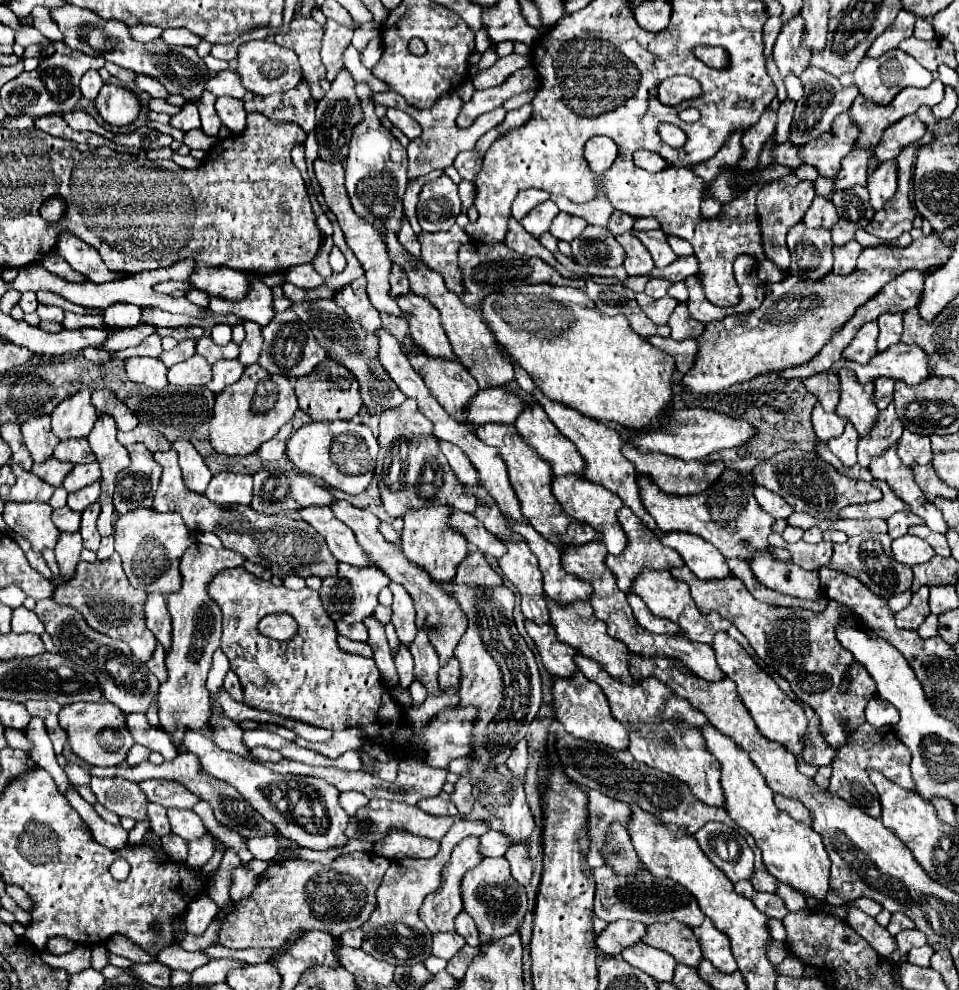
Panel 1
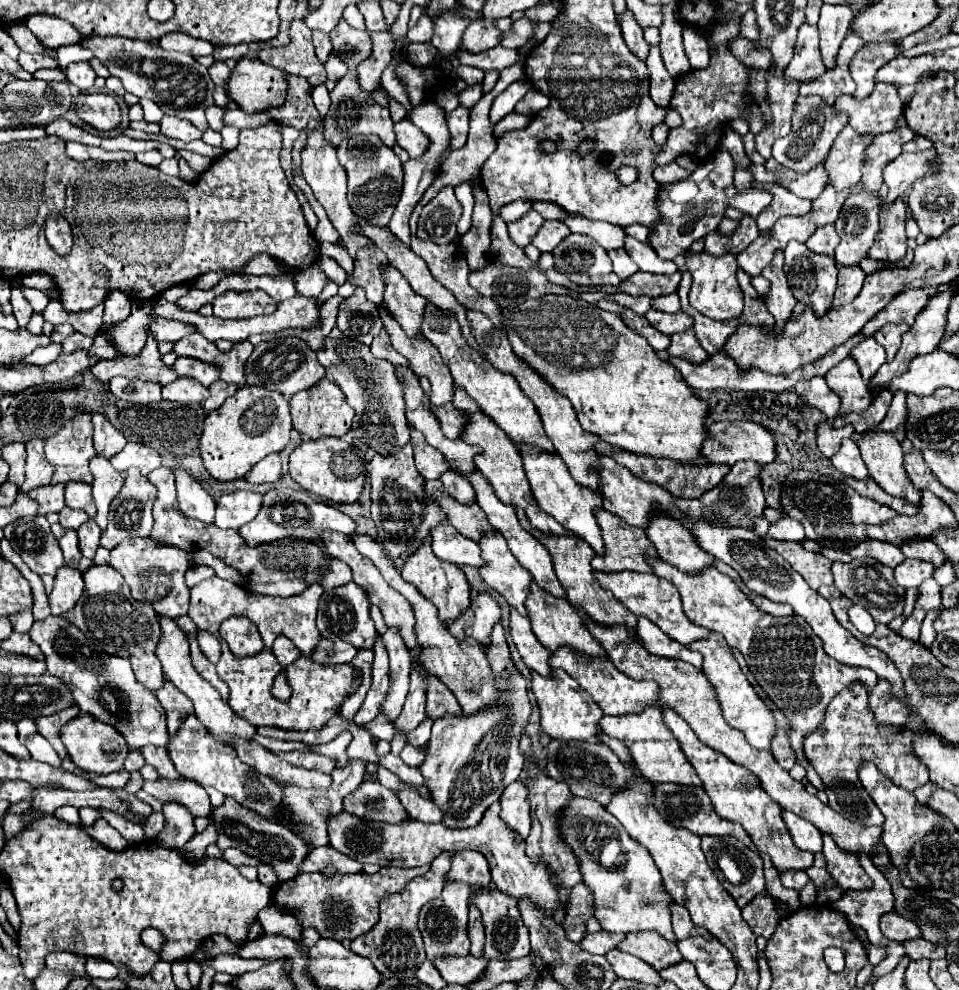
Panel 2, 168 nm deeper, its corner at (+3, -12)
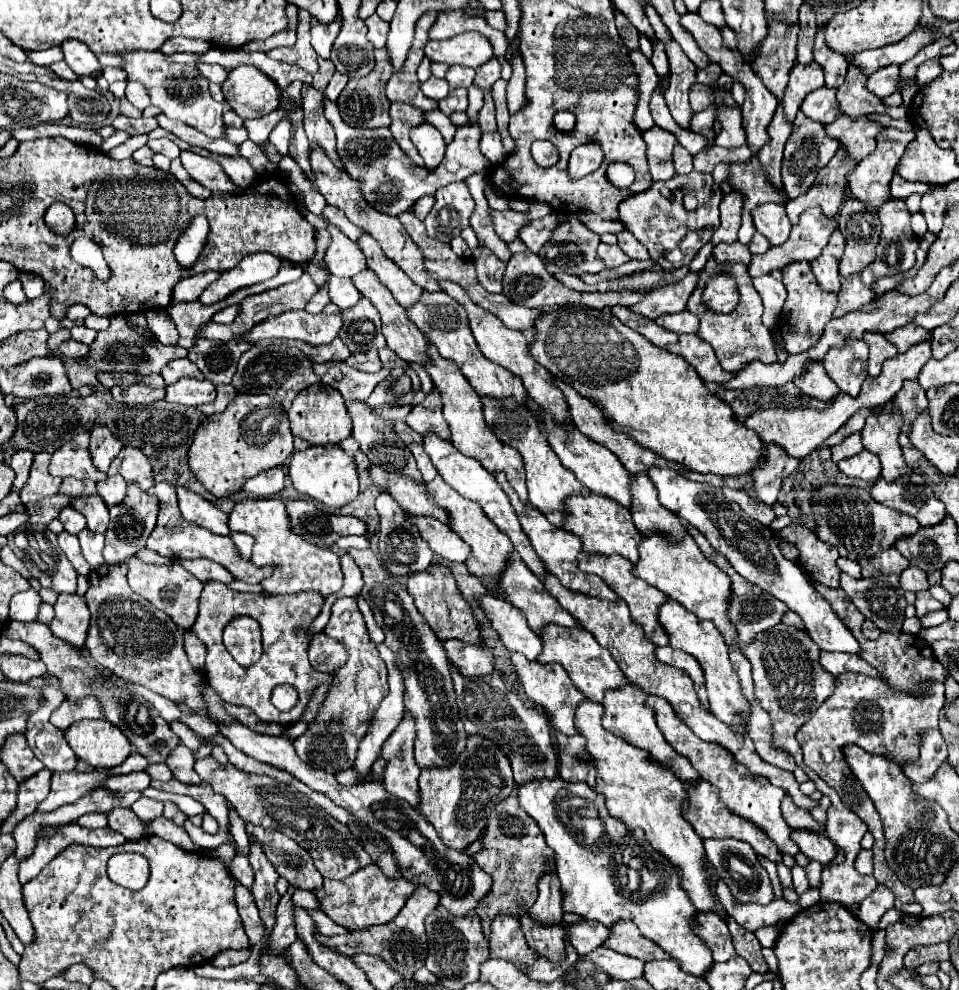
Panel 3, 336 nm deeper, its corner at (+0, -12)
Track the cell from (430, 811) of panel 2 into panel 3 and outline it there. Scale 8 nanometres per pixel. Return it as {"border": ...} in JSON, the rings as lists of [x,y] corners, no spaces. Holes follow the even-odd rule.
{"border":[[[405,712],[403,722],[385,740],[379,756],[385,760],[383,788],[401,800],[407,800],[411,806],[417,806],[419,804],[417,778],[421,770],[413,758],[413,740],[415,720],[411,718],[409,712]]]}

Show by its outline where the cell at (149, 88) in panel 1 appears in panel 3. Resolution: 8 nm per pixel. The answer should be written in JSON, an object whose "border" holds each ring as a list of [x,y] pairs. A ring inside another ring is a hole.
{"border":[[[127,82],[125,98],[127,98],[133,106],[137,106],[137,108],[141,108],[141,110],[145,110],[145,108],[151,104],[151,102],[149,102],[149,96],[147,96],[147,88],[143,88],[143,84],[135,84],[135,82]]]}

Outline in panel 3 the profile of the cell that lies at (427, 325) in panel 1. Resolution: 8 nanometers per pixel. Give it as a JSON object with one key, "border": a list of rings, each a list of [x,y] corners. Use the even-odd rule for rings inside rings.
{"border":[[[367,232],[359,238],[357,244],[367,258],[367,268],[371,268],[379,276],[381,284],[385,284],[391,290],[393,298],[401,306],[409,308],[411,304],[415,304],[415,300],[419,300],[421,288],[411,278],[407,278],[407,274],[401,268],[397,268],[391,260],[387,260],[379,244]]]}

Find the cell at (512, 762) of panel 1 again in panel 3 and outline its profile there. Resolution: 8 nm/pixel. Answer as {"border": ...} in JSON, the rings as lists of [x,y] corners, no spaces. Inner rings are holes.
{"border":[[[509,796],[501,800],[491,816],[487,818],[485,834],[481,836],[483,850],[479,850],[473,860],[493,878],[493,888],[487,900],[481,902],[477,908],[477,916],[481,918],[483,932],[491,934],[491,920],[503,912],[511,916],[519,916],[523,908],[531,908],[531,904],[537,900],[537,884],[541,876],[555,872],[555,860],[551,848],[547,848],[547,842],[543,840],[543,832],[539,830],[537,822],[523,812],[523,808],[517,802],[517,796]]]}

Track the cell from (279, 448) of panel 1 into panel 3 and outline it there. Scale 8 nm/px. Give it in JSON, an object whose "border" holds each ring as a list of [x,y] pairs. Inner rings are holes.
{"border":[[[275,466],[271,470],[265,470],[253,478],[249,478],[243,486],[245,492],[251,492],[257,498],[269,498],[279,494],[285,488],[285,472],[283,466]]]}

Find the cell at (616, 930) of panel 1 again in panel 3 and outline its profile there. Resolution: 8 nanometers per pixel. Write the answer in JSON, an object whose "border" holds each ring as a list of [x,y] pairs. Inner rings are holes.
{"border":[[[583,920],[577,924],[569,924],[567,926],[567,934],[569,934],[569,944],[577,950],[579,956],[591,954],[595,948],[599,948],[605,938],[609,936],[609,928],[593,922],[593,920]]]}

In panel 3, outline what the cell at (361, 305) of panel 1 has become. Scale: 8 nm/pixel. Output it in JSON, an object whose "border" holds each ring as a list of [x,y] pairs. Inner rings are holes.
{"border":[[[361,298],[353,308],[341,312],[343,328],[339,330],[339,338],[351,350],[369,350],[369,348],[383,348],[385,340],[381,334],[381,318],[375,306]]]}

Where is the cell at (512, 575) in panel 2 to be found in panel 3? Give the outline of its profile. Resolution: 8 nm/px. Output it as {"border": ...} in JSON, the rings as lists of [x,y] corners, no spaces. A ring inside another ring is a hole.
{"border":[[[435,476],[425,486],[427,486],[427,494],[431,496],[431,500],[435,500],[435,504],[441,506],[449,514],[449,526],[451,526],[451,530],[461,540],[465,540],[471,546],[471,556],[467,558],[467,570],[471,574],[475,574],[477,578],[483,578],[483,580],[489,580],[489,582],[497,580],[499,574],[503,572],[503,568],[507,566],[509,554],[513,552],[511,540],[503,532],[499,532],[499,528],[495,528],[495,524],[479,508],[479,504],[475,504],[473,500],[467,500],[467,498],[459,496],[451,486],[445,484],[445,480],[441,476]]]}

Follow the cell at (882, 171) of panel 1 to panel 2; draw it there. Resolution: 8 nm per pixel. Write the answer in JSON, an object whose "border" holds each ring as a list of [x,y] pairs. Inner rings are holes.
{"border":[[[934,148],[916,154],[902,152],[894,162],[890,162],[884,168],[884,184],[888,186],[888,196],[882,200],[882,206],[896,200],[900,194],[906,194],[916,178],[930,172],[930,162],[934,156]]]}

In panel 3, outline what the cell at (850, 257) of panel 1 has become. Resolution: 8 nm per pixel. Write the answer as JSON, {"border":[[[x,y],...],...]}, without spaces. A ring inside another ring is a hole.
{"border":[[[851,276],[851,278],[841,278],[841,290],[837,294],[839,298],[839,304],[833,312],[835,318],[839,316],[845,316],[847,312],[853,312],[853,310],[859,310],[861,306],[873,302],[877,298],[877,294],[873,290],[869,290],[859,276]]]}

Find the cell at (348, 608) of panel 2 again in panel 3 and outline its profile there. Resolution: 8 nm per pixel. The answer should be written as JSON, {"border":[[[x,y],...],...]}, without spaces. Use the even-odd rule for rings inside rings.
{"border":[[[355,598],[335,600],[331,620],[323,632],[329,638],[339,640],[347,648],[349,658],[343,668],[337,668],[333,672],[333,682],[329,684],[325,702],[321,704],[317,718],[307,726],[303,736],[293,740],[293,746],[297,750],[297,756],[305,764],[337,774],[343,768],[351,768],[355,762],[359,740],[365,736],[375,708],[379,708],[379,702],[387,694],[387,668],[377,652],[377,646],[369,638],[363,614],[359,612]]]}

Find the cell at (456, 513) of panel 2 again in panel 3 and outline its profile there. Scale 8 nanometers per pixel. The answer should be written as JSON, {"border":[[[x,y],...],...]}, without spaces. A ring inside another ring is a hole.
{"border":[[[369,466],[369,478],[377,488],[381,490],[387,488],[387,492],[391,492],[391,496],[399,502],[401,508],[405,508],[405,512],[419,514],[419,516],[431,516],[447,524],[447,512],[429,500],[425,492],[425,484],[417,484],[409,476],[389,474],[377,466]]]}

